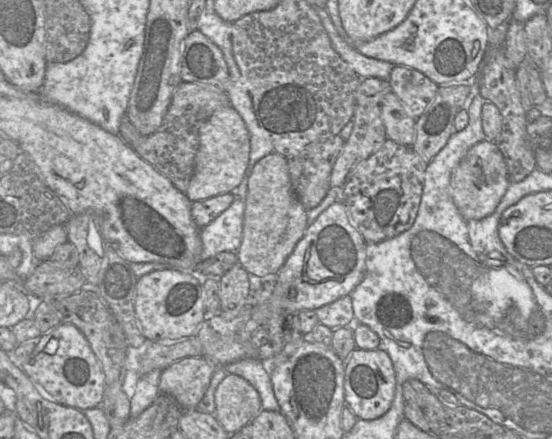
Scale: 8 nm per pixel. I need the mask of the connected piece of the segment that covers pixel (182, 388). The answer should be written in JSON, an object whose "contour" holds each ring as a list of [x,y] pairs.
{"contour":[[[187,357],[162,370],[159,390],[172,397],[183,411],[195,410],[216,369],[203,357]]]}

